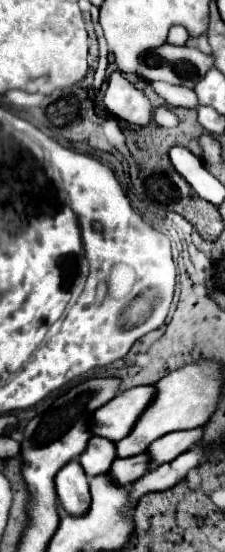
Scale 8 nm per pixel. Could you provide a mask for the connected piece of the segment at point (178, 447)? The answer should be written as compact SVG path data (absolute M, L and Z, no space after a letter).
M194 428L194 430L182 430L182 432L172 432L162 436L162 440L156 440L148 452L152 458L152 466L170 462L178 458L182 452L188 452L194 444L198 444L204 436L204 428Z

